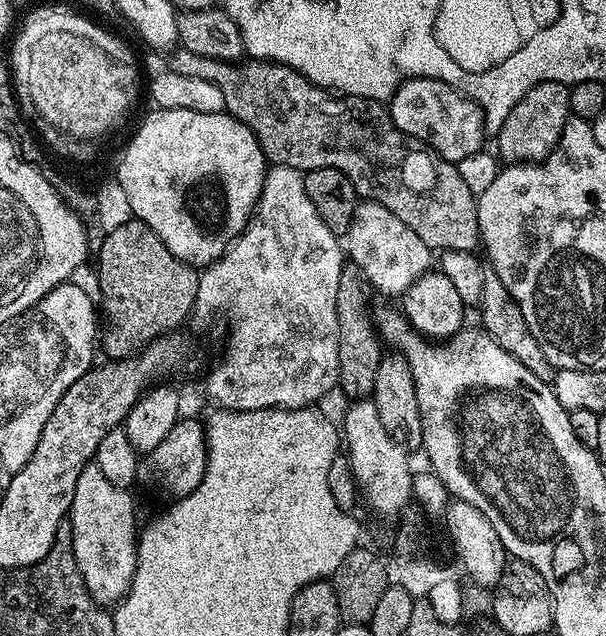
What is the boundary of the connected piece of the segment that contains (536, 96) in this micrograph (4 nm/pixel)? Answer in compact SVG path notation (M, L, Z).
M539 82L533 88L529 88L529 92L525 92L525 96L521 96L521 100L506 118L499 122L498 157L507 164L542 162L557 144L563 125L571 114L570 95L570 89L561 82Z

